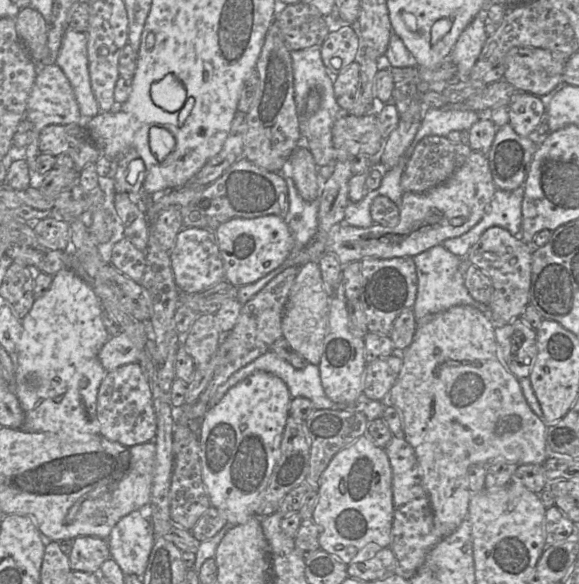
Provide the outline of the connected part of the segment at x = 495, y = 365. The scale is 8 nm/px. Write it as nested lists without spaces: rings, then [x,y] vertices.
[[[457,305],[445,311],[433,314],[424,323],[417,325],[413,342],[402,351],[403,365],[399,376],[391,388],[386,399],[387,403],[394,406],[402,420],[405,440],[413,447],[420,467],[420,474],[424,489],[428,495],[433,511],[434,527],[439,539],[451,535],[468,517],[468,509],[471,498],[469,489],[468,469],[474,464],[487,465],[496,459],[506,459],[509,462],[524,464],[544,465],[547,460],[546,453],[546,424],[531,410],[528,405],[521,386],[520,379],[514,376],[502,362],[499,346],[495,338],[495,326],[488,317],[477,308],[470,305]]]

